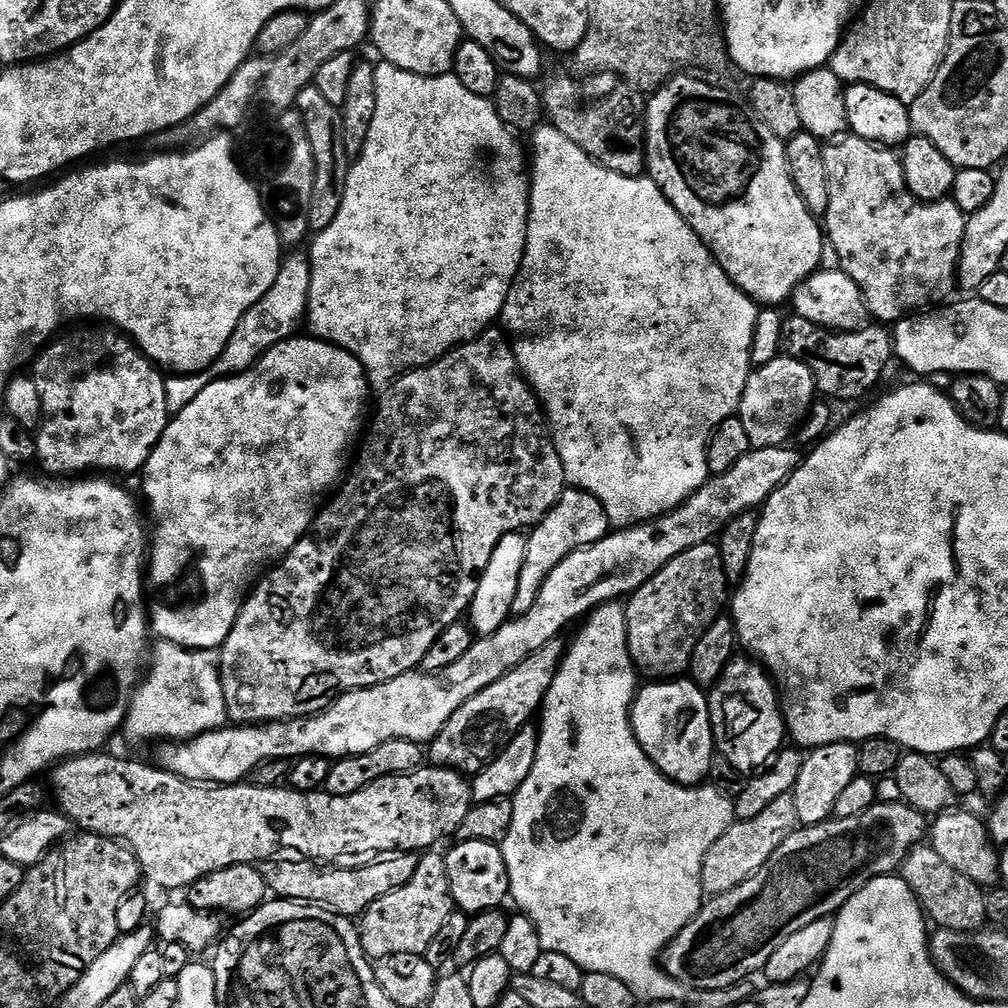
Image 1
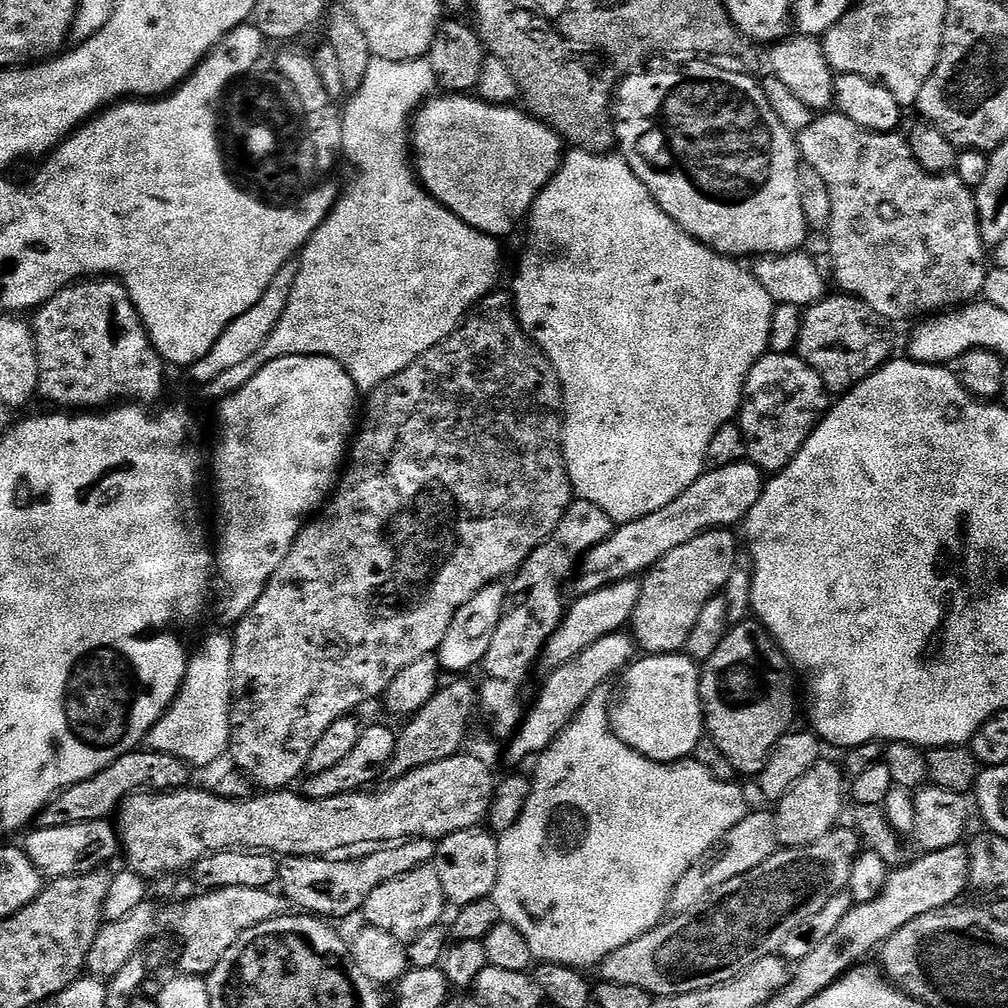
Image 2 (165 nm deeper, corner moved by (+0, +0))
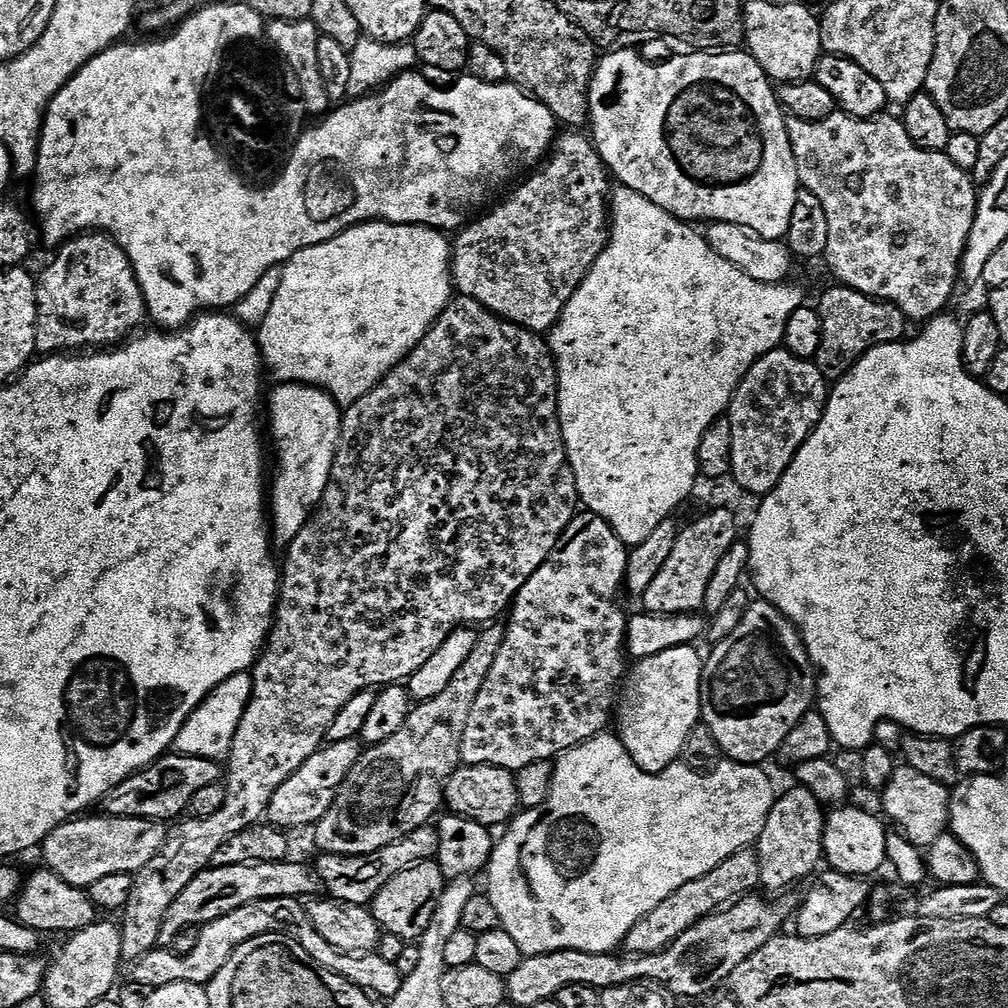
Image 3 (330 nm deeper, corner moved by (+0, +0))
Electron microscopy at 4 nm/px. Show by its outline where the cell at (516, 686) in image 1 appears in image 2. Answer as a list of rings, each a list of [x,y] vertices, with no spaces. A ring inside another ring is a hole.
[[[636,578],[619,580],[610,586],[604,586],[602,590],[594,590],[585,596],[577,595],[576,601],[573,604],[571,601],[567,605],[560,628],[548,639],[548,645],[544,648],[542,664],[545,664],[545,669],[551,670],[558,666],[566,666],[566,662],[570,662],[570,658],[578,658],[578,654],[582,654],[582,650],[586,650],[586,646],[594,646],[594,642],[598,642],[598,638],[606,638],[615,632],[625,631],[631,625],[634,606],[638,606],[638,598],[642,598],[640,585],[641,581]]]

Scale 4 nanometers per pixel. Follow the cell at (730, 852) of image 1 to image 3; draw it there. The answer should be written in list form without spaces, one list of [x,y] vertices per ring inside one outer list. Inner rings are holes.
[[[741,850],[738,854],[730,854],[722,866],[714,866],[710,874],[698,878],[694,882],[686,882],[682,890],[674,890],[666,902],[658,902],[630,934],[626,934],[622,948],[633,956],[645,956],[666,950],[679,936],[686,934],[690,926],[694,926],[702,918],[711,916],[713,912],[723,909],[729,902],[735,902],[741,896],[755,893],[760,888],[760,857],[755,851]]]

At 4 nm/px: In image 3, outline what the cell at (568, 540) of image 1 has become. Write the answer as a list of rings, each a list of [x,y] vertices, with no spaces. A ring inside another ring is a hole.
[[[587,510],[577,511],[576,516],[566,526],[566,530],[560,535],[560,541],[556,543],[556,549],[542,562],[534,574],[530,574],[530,582],[518,590],[515,600],[512,601],[510,615],[506,620],[506,631],[502,650],[498,650],[498,658],[494,658],[494,666],[490,670],[490,678],[486,678],[486,686],[478,690],[478,699],[474,701],[474,710],[470,710],[470,722],[466,722],[466,734],[462,734],[462,750],[460,758],[464,764],[474,766],[494,766],[505,768],[513,774],[522,770],[522,766],[530,766],[530,762],[539,760],[555,761],[562,753],[578,747],[582,742],[601,735],[608,723],[613,723],[614,709],[618,704],[618,693],[626,680],[626,633],[629,617],[624,616],[624,608],[616,599],[625,587],[628,578],[628,554],[629,545],[623,544],[614,534],[614,530],[598,514]]]

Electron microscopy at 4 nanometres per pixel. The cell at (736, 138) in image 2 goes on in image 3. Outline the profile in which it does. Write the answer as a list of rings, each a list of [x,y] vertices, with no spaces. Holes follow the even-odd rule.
[[[635,47],[618,48],[599,57],[596,69],[590,82],[588,92],[588,118],[590,121],[591,139],[596,146],[596,152],[602,158],[605,168],[613,177],[621,181],[623,187],[634,190],[640,196],[650,198],[654,206],[662,206],[670,215],[677,216],[685,222],[734,222],[734,226],[746,226],[767,240],[784,240],[790,230],[790,214],[794,214],[794,202],[802,191],[798,170],[794,162],[794,150],[788,137],[788,120],[780,106],[777,89],[773,81],[758,66],[753,56],[744,50],[717,50],[715,52],[691,51],[690,56],[676,56],[665,64],[651,64],[639,56]]]

